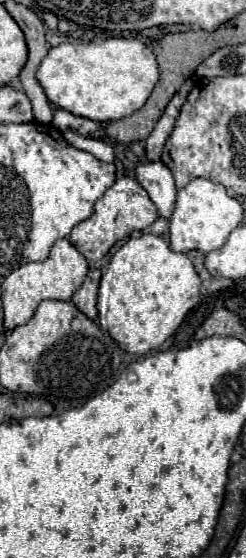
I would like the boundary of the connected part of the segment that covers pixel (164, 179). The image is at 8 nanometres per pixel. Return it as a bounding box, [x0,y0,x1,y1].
[135,161,177,219]

